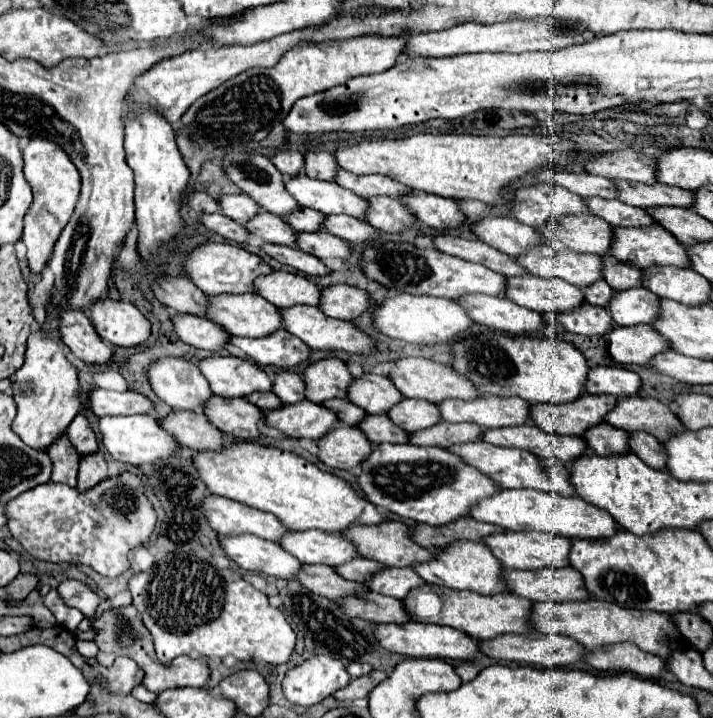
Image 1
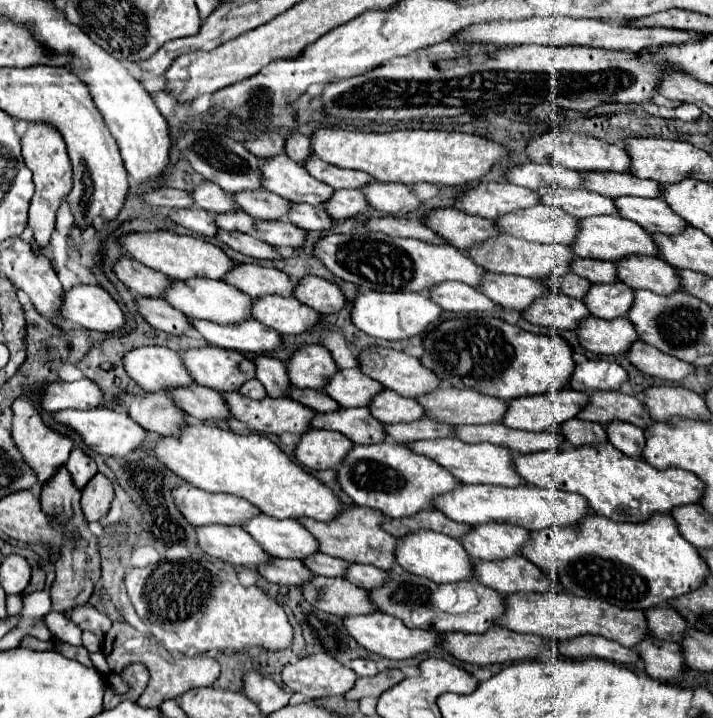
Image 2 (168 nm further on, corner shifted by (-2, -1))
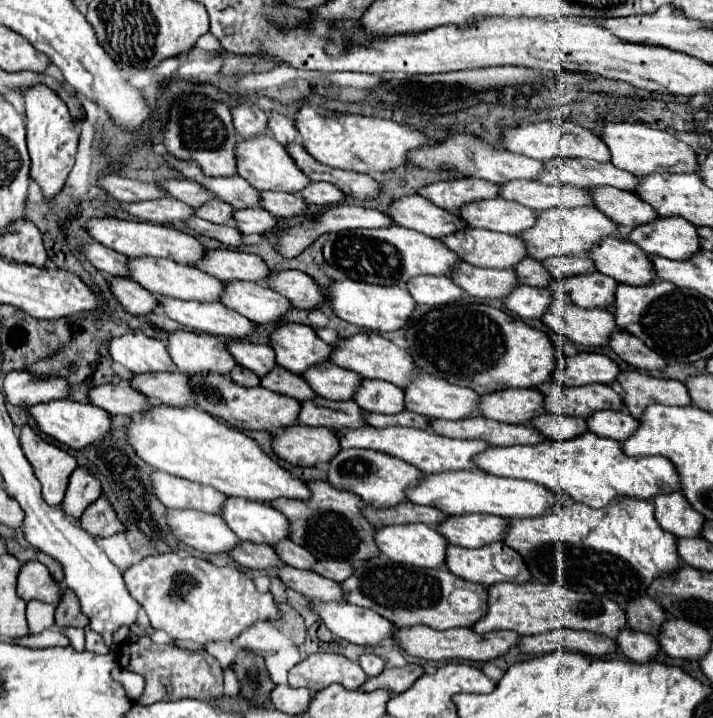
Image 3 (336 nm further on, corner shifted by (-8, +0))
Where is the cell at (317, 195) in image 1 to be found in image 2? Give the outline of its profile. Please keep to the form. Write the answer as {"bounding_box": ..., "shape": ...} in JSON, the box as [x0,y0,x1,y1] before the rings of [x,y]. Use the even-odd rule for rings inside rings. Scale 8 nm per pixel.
{"bounding_box":[260,152,334,204],"shape":[[[284,152],[262,158],[260,160],[260,180],[268,192],[274,192],[290,202],[306,202],[306,204],[322,204],[326,202],[334,188],[312,178],[304,166],[292,162]]]}

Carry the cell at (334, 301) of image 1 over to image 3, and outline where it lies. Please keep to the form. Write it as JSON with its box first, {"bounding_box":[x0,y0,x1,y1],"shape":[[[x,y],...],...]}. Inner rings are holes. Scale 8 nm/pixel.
{"bounding_box":[264,271,326,309],"shape":[[[302,271],[272,273],[272,277],[268,277],[264,285],[288,297],[296,309],[316,309],[322,301],[326,301],[322,287]]]}

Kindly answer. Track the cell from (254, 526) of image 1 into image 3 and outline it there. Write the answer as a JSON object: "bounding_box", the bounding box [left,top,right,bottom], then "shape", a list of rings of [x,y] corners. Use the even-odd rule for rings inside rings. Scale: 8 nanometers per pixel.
{"bounding_box":[152,471,226,515],"shape":[[[156,471],[152,481],[154,481],[156,497],[168,509],[196,509],[202,513],[218,515],[226,501],[226,495],[218,493],[216,489],[162,471]]]}

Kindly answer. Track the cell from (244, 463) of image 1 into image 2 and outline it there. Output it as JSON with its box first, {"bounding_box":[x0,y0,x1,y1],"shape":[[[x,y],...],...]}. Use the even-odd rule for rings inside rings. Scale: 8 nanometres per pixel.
{"bounding_box":[154,422,344,522],"shape":[[[190,422],[182,426],[180,436],[160,436],[154,456],[176,476],[206,492],[226,492],[254,504],[272,518],[308,516],[320,522],[332,520],[344,504],[340,498],[314,476],[304,472],[274,442],[260,434],[234,434],[218,426],[198,426]]]}

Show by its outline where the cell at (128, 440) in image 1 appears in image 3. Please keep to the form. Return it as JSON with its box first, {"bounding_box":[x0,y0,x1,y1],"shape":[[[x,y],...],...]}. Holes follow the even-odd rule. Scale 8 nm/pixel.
{"bounding_box":[28,399,112,449],"shape":[[[58,399],[52,403],[28,407],[28,411],[36,419],[40,431],[44,431],[46,435],[50,435],[56,441],[66,443],[68,447],[74,447],[74,449],[86,449],[86,447],[106,439],[112,433],[112,415],[92,403],[84,405],[84,403],[78,403],[72,399]]]}

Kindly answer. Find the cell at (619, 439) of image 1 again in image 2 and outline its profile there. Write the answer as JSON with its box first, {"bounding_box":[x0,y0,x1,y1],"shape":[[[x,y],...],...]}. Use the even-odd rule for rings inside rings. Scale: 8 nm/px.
{"bounding_box":[558,418,606,446],"shape":[[[572,418],[570,422],[564,422],[564,426],[558,428],[558,436],[566,440],[572,446],[584,446],[584,444],[602,444],[606,442],[604,426],[580,418]]]}

